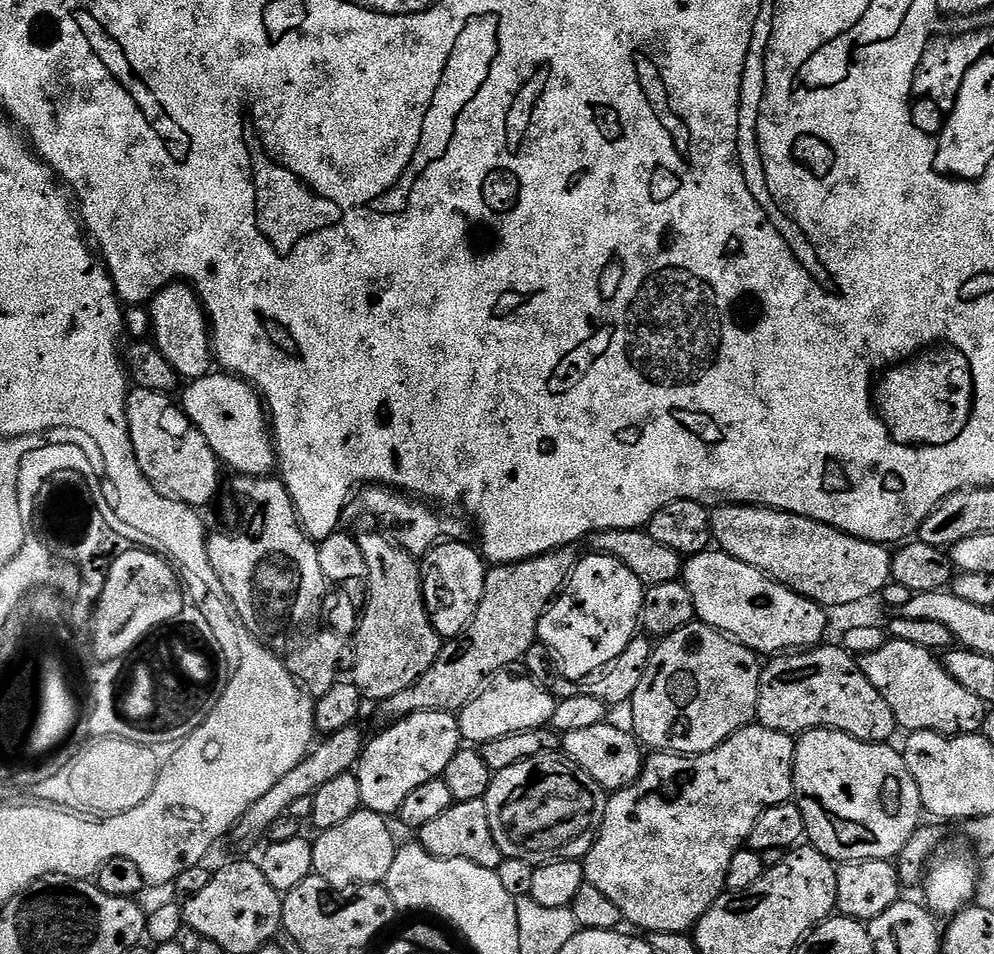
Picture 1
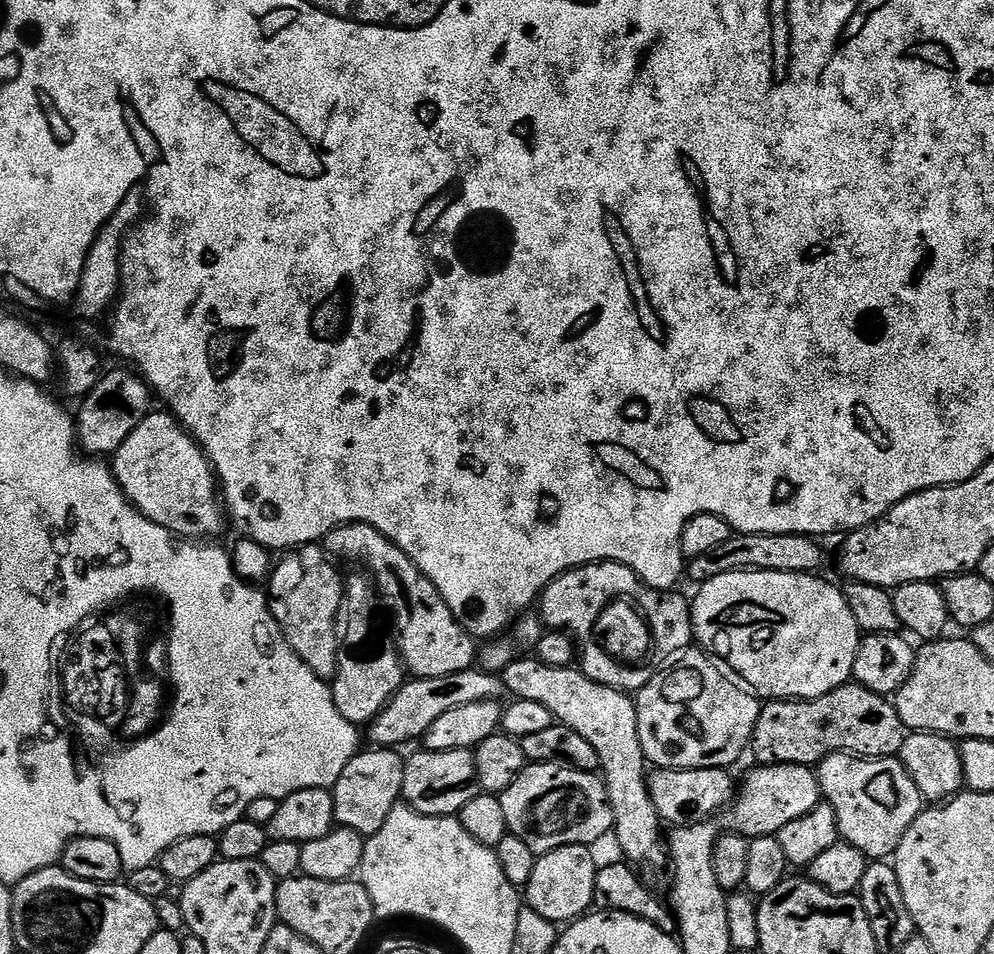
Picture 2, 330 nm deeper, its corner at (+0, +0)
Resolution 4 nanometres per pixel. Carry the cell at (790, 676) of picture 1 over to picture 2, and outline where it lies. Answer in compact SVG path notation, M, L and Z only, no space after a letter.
M849 682L830 694L822 694L822 698L813 700L774 700L765 703L760 709L760 717L754 726L751 755L756 755L755 763L760 766L774 764L806 764L819 765L835 752L847 752L865 758L892 758L904 745L906 729L898 718L896 705L889 697L879 696L862 685Z

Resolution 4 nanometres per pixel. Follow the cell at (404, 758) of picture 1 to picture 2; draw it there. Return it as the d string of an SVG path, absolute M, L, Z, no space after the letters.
M373 747L371 751L361 750L353 760L346 762L346 770L342 770L338 782L330 790L337 825L354 830L365 838L382 830L390 810L401 803L404 790L405 757L391 748Z

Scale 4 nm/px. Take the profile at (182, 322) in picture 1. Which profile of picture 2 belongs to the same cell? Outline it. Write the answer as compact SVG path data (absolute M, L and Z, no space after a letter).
M105 371L98 386L94 386L94 390L90 390L88 395L79 401L80 413L75 413L74 416L76 439L79 447L89 457L111 457L118 450L118 446L122 446L122 442L126 442L126 438L134 434L134 430L146 419L149 412L153 411L152 389L143 376L132 372Z

